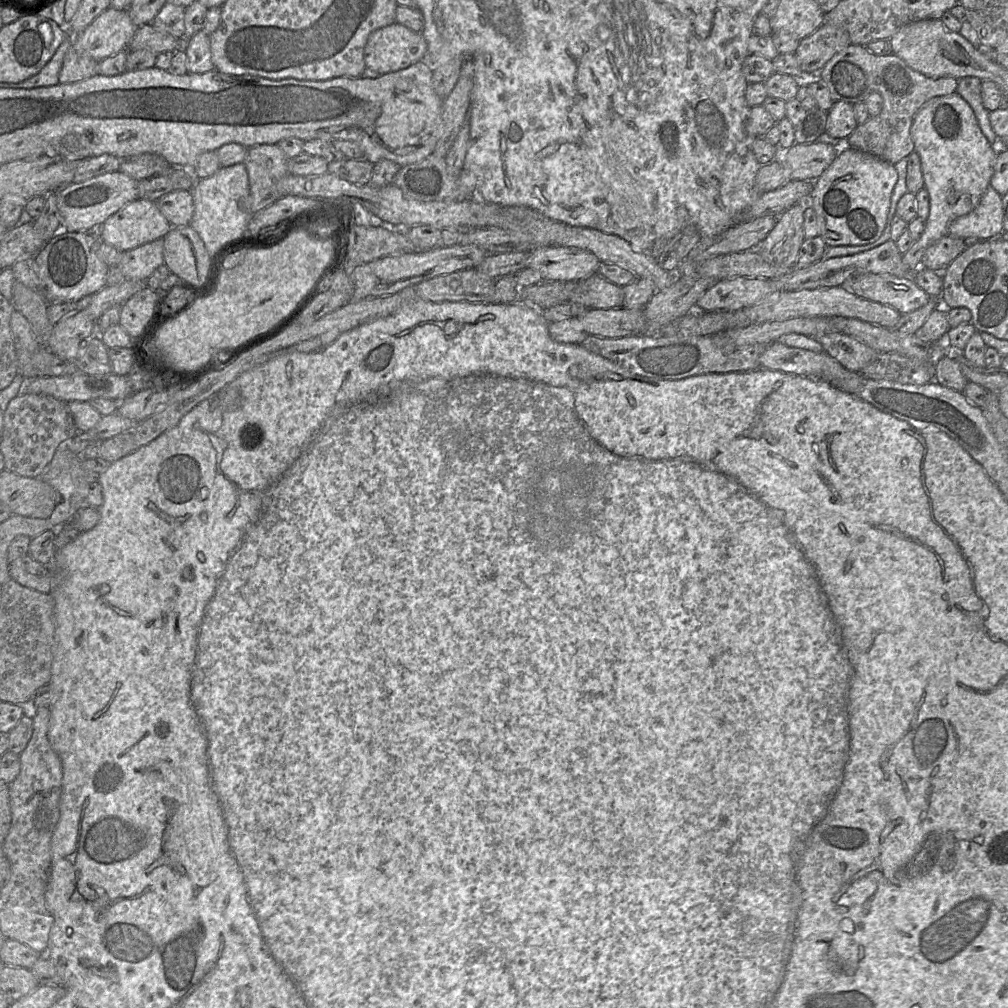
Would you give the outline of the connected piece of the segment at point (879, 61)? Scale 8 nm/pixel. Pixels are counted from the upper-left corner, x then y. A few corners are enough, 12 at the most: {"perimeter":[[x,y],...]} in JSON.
{"perimeter":[[850,44],[819,71],[834,102],[883,108],[845,146],[895,165],[914,152],[911,127],[958,80]]}

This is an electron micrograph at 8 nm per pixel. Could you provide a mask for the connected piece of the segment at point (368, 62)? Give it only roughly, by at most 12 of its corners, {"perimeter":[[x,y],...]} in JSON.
{"perimeter":[[396,22],[370,34],[366,68],[386,74],[423,60],[422,33]]}

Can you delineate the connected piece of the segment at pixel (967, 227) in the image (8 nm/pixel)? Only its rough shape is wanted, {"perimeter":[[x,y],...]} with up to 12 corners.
{"perimeter":[[990,186],[948,235],[986,241],[1003,231],[1002,196]]}

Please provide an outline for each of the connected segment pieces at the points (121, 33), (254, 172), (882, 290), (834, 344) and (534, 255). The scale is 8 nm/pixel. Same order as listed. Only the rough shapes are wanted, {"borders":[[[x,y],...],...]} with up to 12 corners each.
{"borders":[[[107,8],[72,46],[100,62],[138,30],[128,10]],[[277,144],[248,148],[243,164],[250,213],[283,196],[277,183],[289,174]],[[851,275],[851,293],[906,314],[931,297],[913,279]],[[839,332],[813,338],[852,372],[879,354]],[[538,246],[527,268],[542,282],[578,281],[601,261],[573,247]]]}

